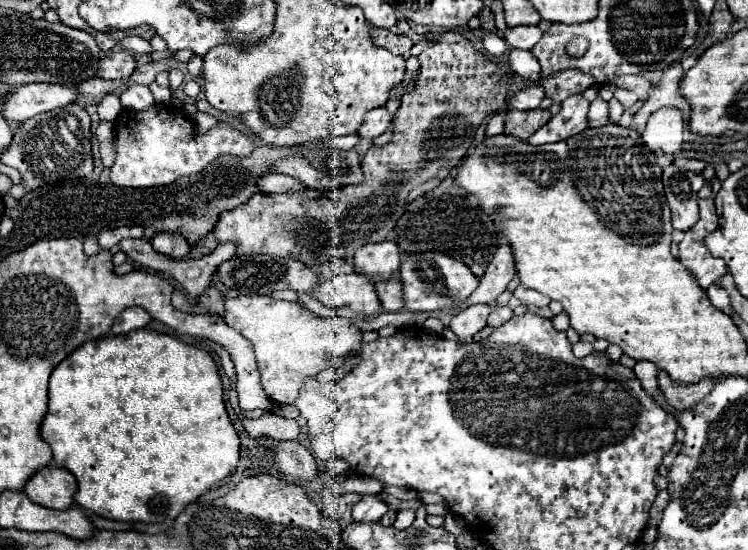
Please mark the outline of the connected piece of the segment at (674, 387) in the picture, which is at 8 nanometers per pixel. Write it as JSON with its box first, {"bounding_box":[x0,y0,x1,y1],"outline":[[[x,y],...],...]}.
{"bounding_box":[657,370,717,410],"outline":[[[659,370],[659,374],[657,374],[657,382],[659,382],[661,390],[665,392],[667,402],[673,408],[677,408],[677,410],[689,410],[689,408],[693,408],[693,404],[697,404],[697,400],[703,400],[713,390],[713,386],[717,384],[717,380],[713,380],[713,378],[699,380],[697,384],[675,382],[663,370]]]}

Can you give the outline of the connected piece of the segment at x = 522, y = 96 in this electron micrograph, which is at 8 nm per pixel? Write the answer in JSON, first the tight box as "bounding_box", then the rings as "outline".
{"bounding_box":[509,86,545,110],"outline":[[[531,86],[531,88],[523,88],[519,90],[511,102],[509,102],[509,108],[515,108],[515,110],[535,110],[539,108],[539,102],[543,100],[545,92],[541,86]]]}

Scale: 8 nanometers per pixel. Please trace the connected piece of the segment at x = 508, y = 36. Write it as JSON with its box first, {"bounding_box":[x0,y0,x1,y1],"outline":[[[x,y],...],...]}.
{"bounding_box":[503,26,543,50],"outline":[[[517,26],[517,28],[507,28],[503,36],[509,42],[509,46],[531,50],[541,40],[541,34],[543,32],[537,26]]]}

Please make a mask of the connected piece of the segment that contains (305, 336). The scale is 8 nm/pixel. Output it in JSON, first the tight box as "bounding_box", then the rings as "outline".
{"bounding_box":[225,296,361,404],"outline":[[[225,296],[225,322],[253,344],[263,390],[273,402],[279,404],[293,404],[297,398],[297,390],[301,388],[301,382],[325,370],[325,360],[357,354],[361,348],[361,330],[351,326],[349,320],[337,316],[335,318],[313,316],[311,312],[305,312],[299,304],[275,300],[271,296],[235,296],[235,298]]]}

